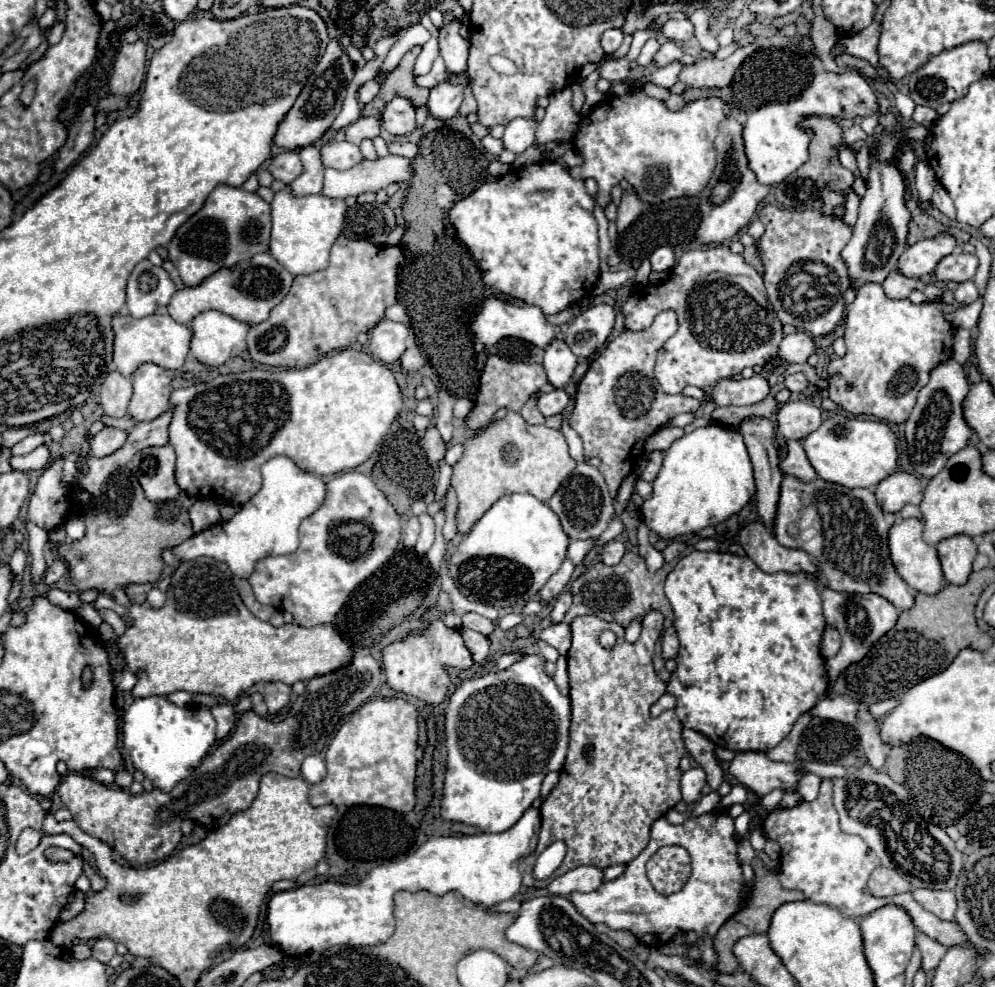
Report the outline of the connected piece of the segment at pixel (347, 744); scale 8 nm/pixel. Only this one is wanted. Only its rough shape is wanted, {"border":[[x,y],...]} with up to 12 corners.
{"border":[[372,700],[326,750],[312,806],[416,806],[418,710]]}

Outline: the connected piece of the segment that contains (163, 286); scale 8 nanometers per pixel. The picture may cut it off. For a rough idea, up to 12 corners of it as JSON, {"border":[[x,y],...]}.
{"border":[[142,260],[128,278],[126,312],[144,318],[176,292],[162,270]]}

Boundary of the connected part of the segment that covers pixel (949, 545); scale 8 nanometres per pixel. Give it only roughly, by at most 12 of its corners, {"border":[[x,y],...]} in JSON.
{"border":[[958,534],[936,544],[948,584],[966,584],[978,546]]}

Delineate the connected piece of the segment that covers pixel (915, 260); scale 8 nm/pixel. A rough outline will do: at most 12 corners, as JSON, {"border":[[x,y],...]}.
{"border":[[948,232],[904,250],[898,270],[922,278],[952,254],[956,238]]}

